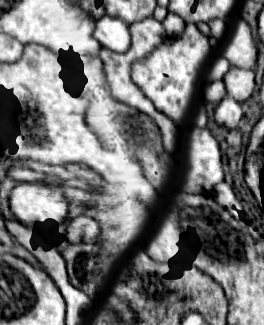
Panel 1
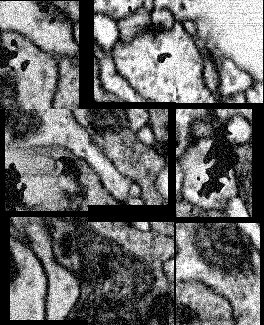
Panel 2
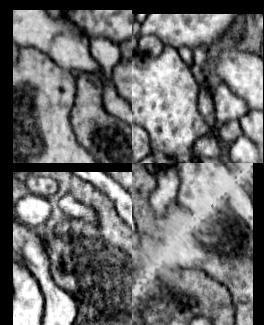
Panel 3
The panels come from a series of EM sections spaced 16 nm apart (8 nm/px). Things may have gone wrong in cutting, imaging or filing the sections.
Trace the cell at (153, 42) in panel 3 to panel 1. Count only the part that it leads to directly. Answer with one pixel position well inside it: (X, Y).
(175, 24)

